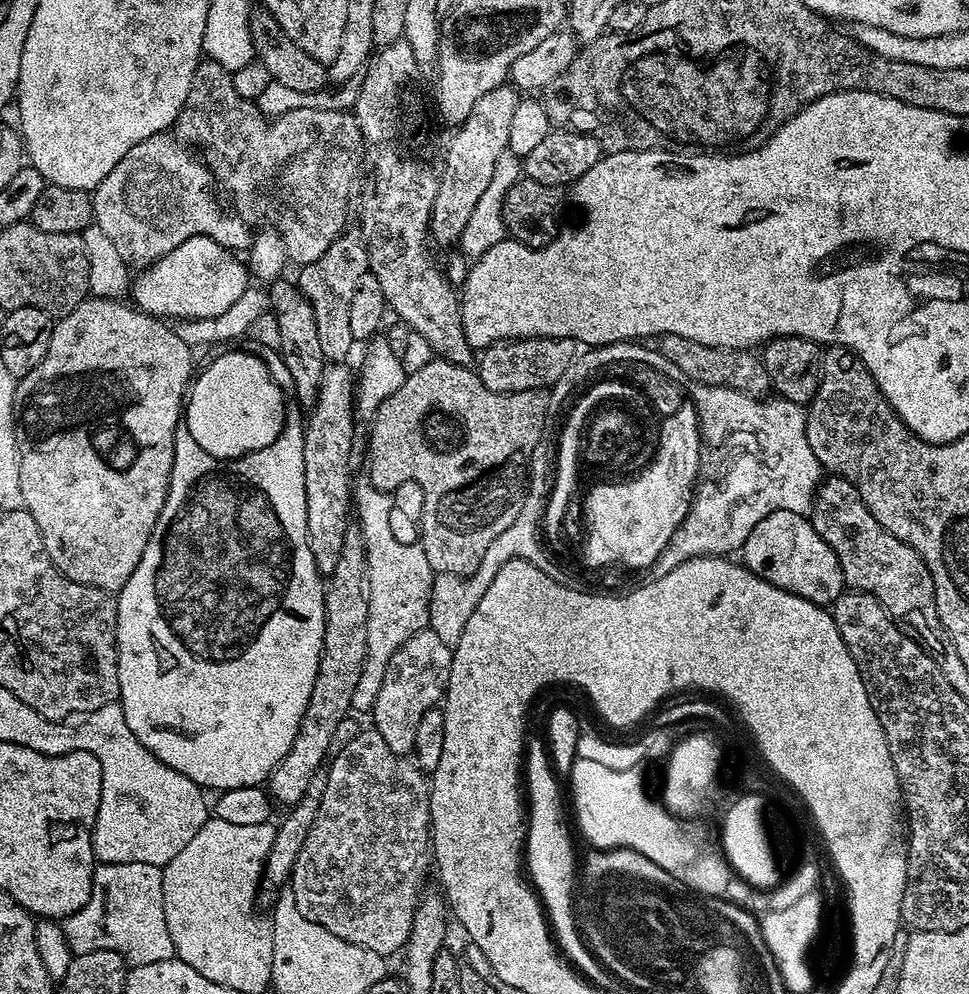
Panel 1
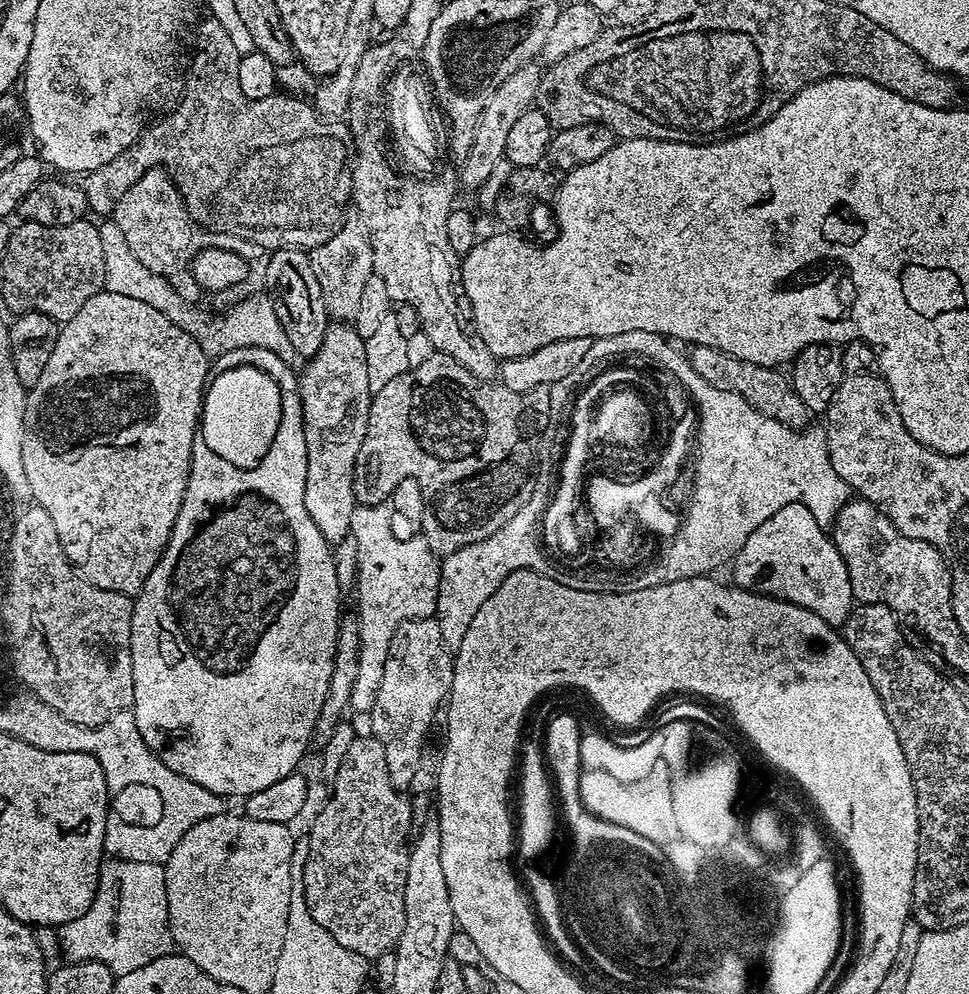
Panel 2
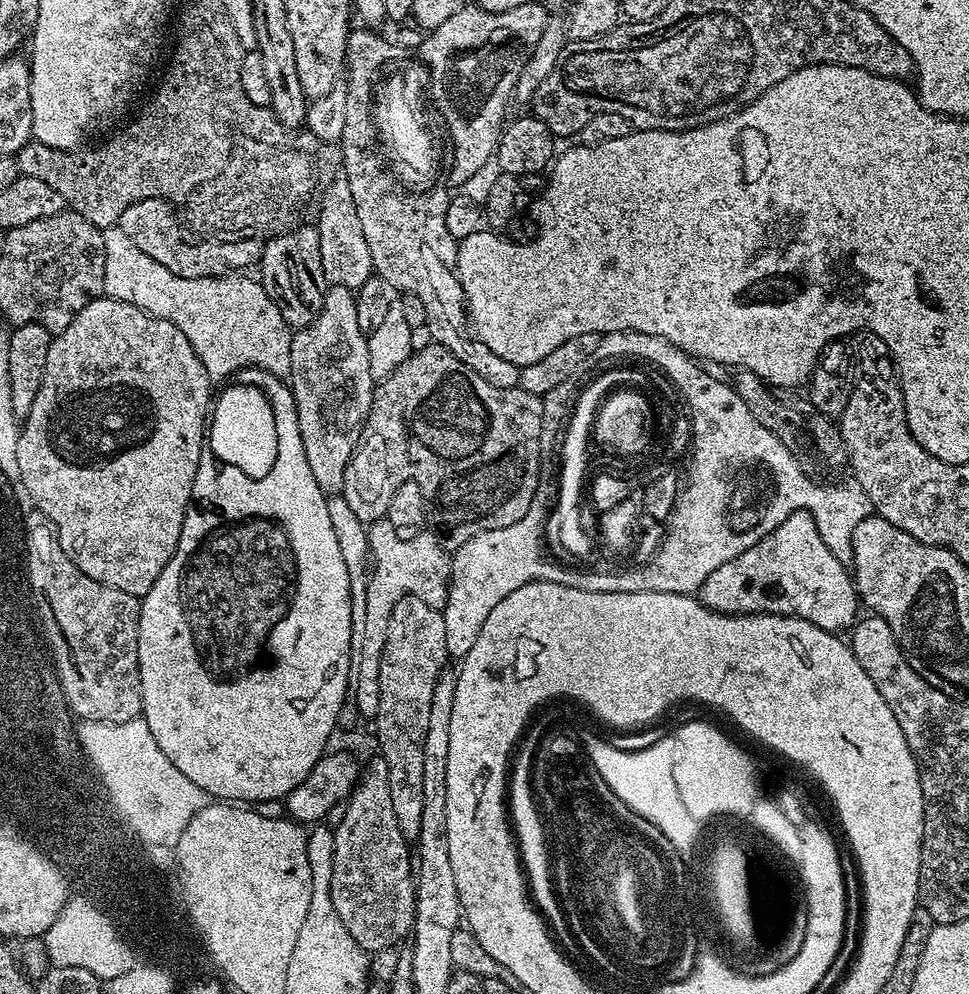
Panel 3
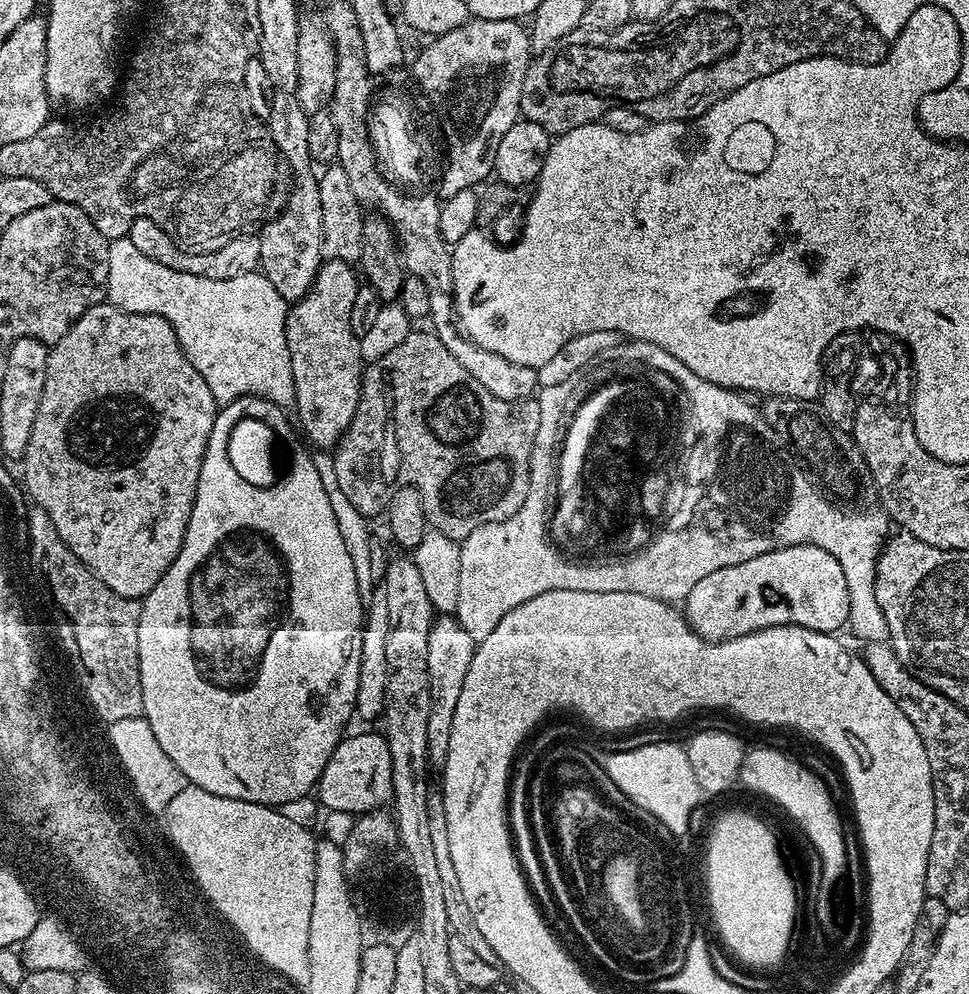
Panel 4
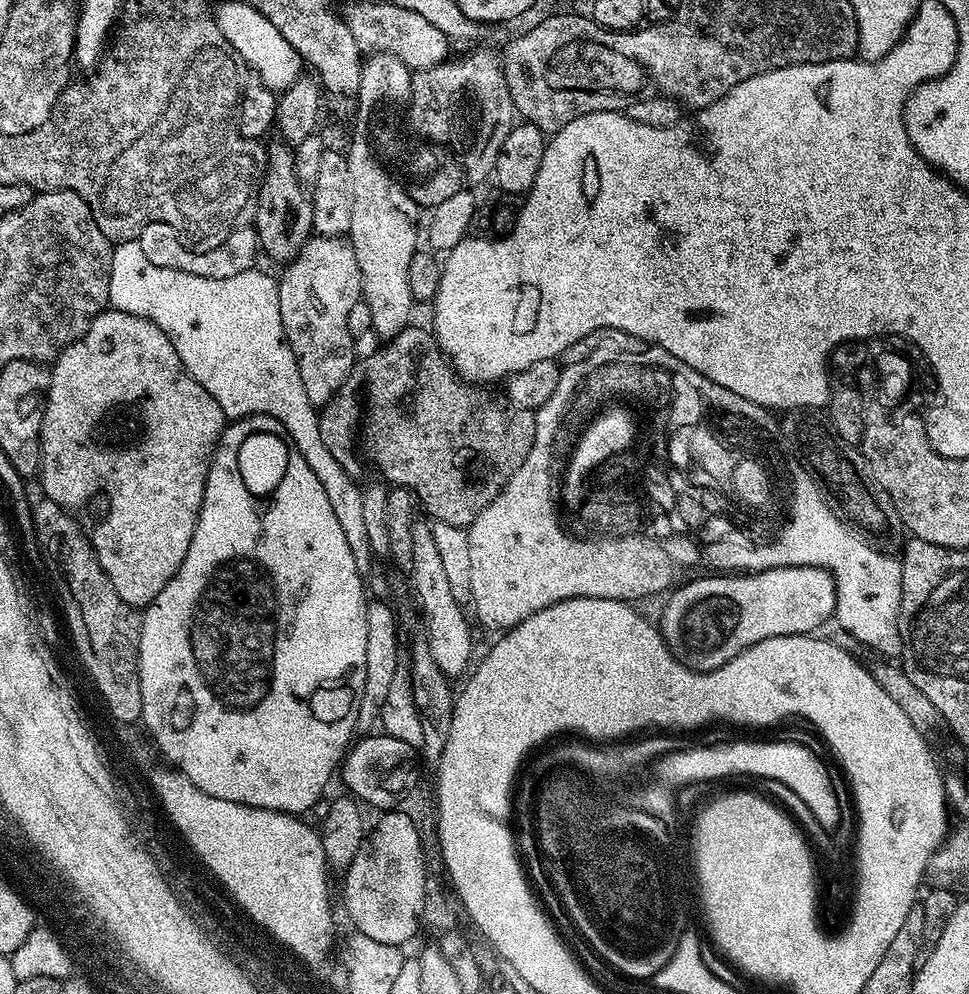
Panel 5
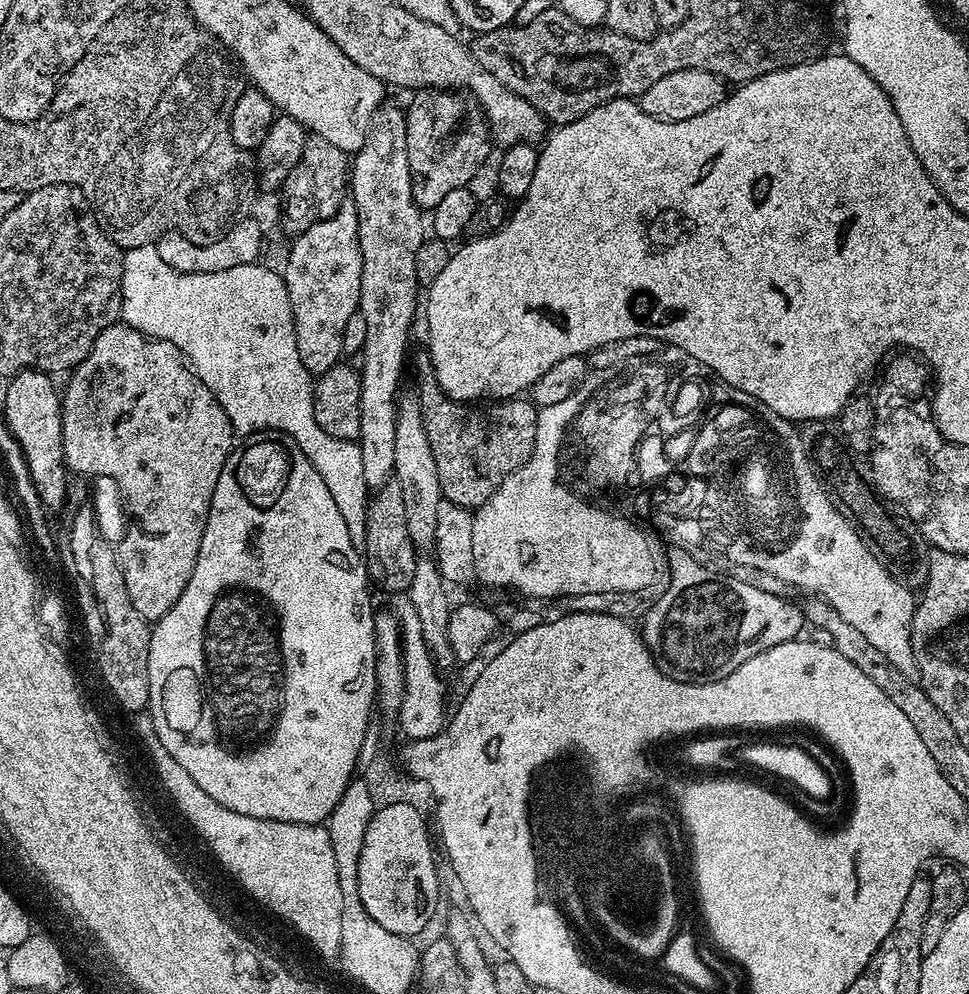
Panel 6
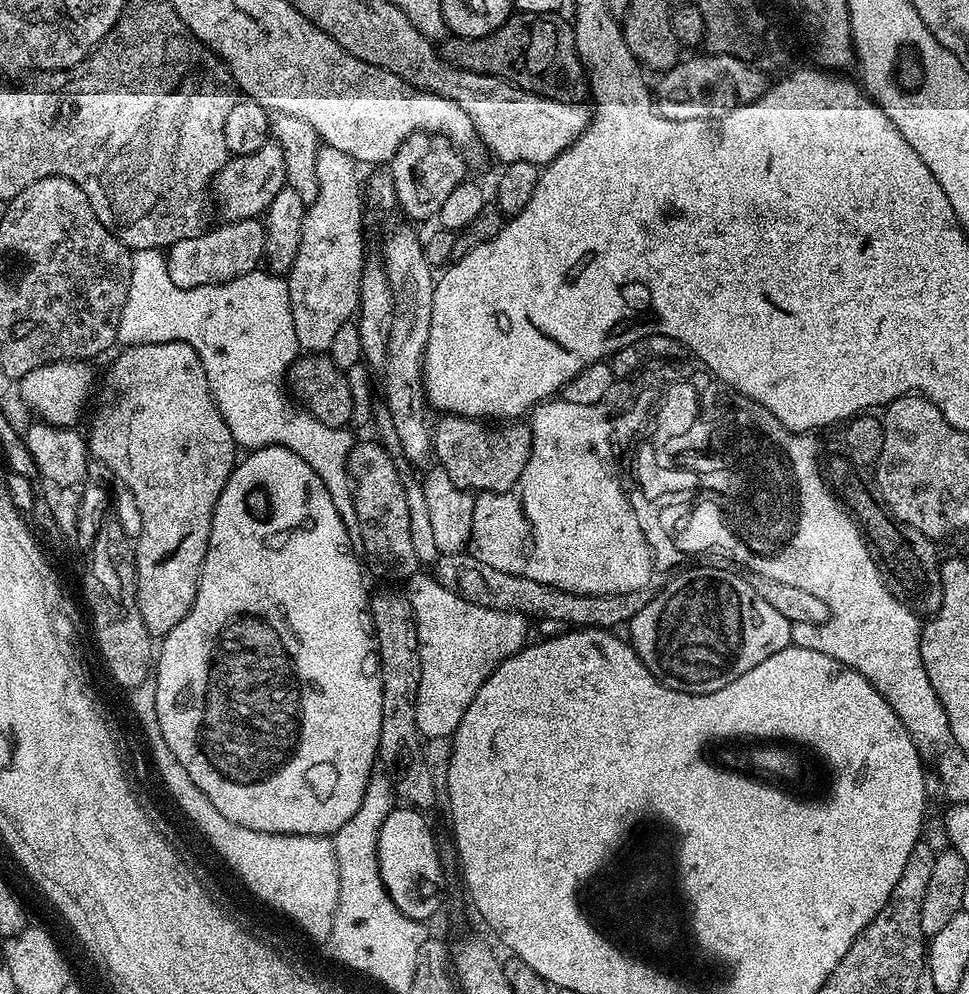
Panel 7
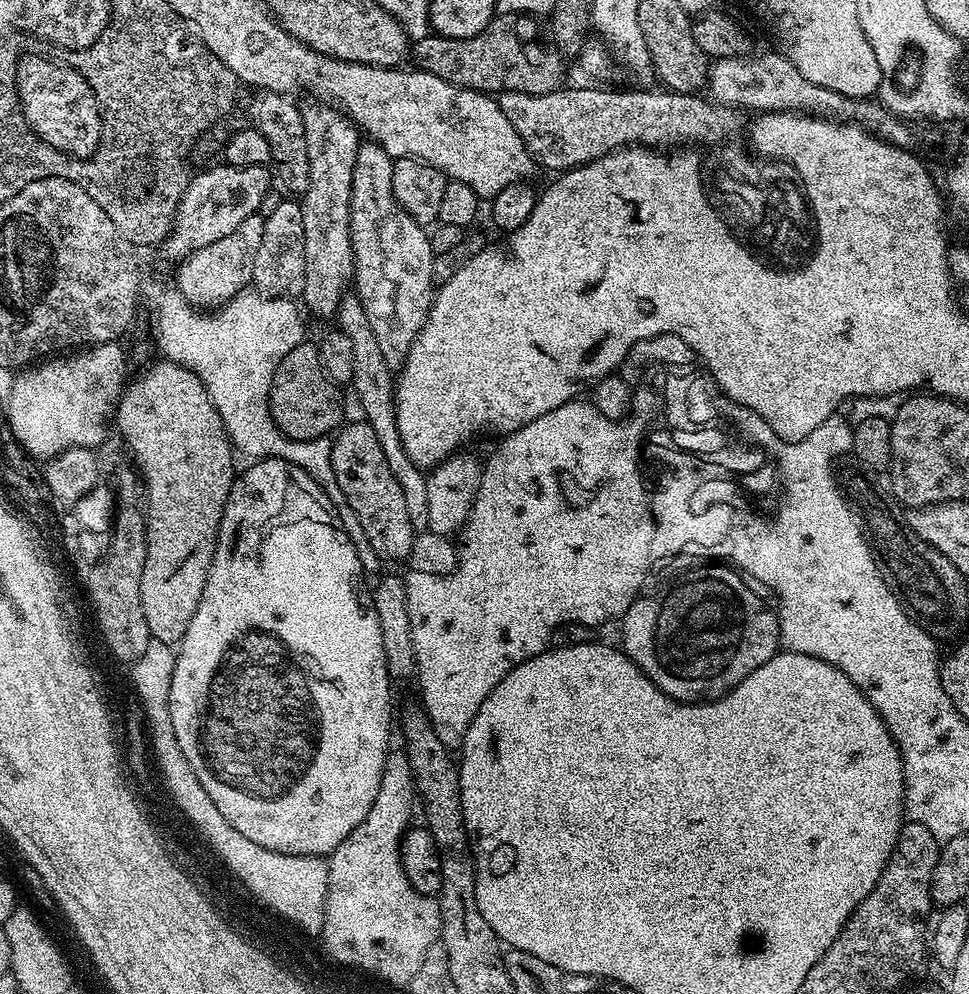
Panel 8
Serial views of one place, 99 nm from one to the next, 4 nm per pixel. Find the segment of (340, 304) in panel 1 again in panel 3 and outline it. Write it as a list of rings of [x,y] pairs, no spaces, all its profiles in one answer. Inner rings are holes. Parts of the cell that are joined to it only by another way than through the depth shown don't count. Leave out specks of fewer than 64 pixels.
[[[343,178],[329,179],[320,193],[319,208],[320,221],[315,221],[314,226],[320,235],[320,261],[325,281],[329,285],[337,284],[343,288],[360,288],[362,282],[366,282],[366,278],[373,276],[374,269],[370,258],[370,246],[366,246],[358,210],[350,194],[350,182]]]

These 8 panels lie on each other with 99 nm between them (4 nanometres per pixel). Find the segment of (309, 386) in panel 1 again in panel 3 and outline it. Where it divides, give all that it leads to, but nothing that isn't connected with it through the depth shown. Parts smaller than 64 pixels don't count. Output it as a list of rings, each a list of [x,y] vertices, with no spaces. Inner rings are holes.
[[[305,222],[300,227],[273,236],[263,245],[258,265],[258,279],[264,285],[266,294],[278,306],[282,318],[289,329],[304,328],[318,314],[324,301],[326,281],[320,261],[320,235],[311,223]]]

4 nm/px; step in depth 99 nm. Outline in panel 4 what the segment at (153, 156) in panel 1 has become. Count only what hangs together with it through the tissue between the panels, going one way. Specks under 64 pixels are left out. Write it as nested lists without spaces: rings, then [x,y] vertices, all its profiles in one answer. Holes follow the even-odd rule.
[[[138,218],[130,226],[126,239],[134,242],[135,248],[146,254],[146,258],[154,258],[154,262],[162,262],[162,266],[170,266],[170,270],[194,274],[198,278],[242,278],[242,274],[257,271],[260,266],[260,237],[256,234],[230,238],[226,246],[218,246],[218,250],[213,252],[193,252],[181,248],[170,234],[166,234],[166,230],[159,228],[150,218]]]

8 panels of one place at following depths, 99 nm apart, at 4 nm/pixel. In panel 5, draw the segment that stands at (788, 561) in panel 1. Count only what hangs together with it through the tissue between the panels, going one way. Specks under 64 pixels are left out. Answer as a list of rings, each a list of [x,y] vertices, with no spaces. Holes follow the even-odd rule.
[[[780,564],[770,570],[752,570],[747,574],[709,574],[701,583],[693,583],[692,587],[680,592],[669,604],[668,613],[664,617],[664,640],[672,655],[687,668],[693,668],[696,672],[709,672],[730,662],[750,646],[766,642],[766,638],[815,633],[820,630],[816,628],[833,619],[835,610],[836,580],[827,568]]]

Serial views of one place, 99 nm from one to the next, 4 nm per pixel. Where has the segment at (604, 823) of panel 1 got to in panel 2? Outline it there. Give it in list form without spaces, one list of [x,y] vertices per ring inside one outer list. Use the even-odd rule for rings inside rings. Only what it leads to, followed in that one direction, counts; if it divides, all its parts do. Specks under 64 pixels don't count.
[[[656,768],[652,776],[648,776],[648,784],[639,784],[637,788],[627,788],[618,778],[600,776],[596,770],[596,776],[584,776],[584,800],[600,812],[600,818],[614,822],[618,826],[626,826],[626,830],[634,830],[642,834],[642,838],[660,840],[672,832],[672,812],[668,812],[668,792],[664,792],[664,768]]]

